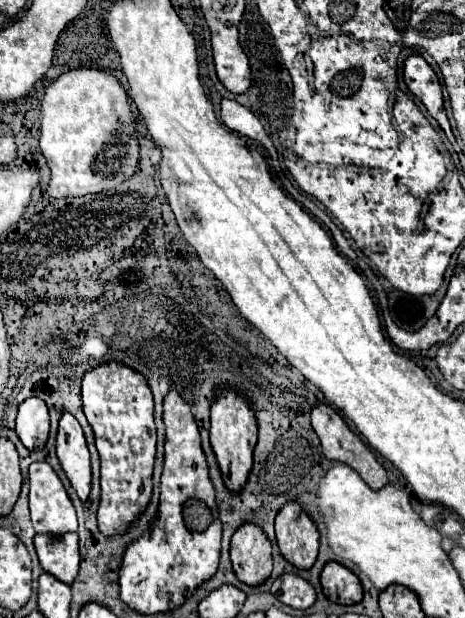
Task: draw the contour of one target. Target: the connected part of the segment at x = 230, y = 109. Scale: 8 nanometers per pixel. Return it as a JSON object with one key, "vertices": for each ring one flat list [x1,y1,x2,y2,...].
{"vertices":[[222,100,220,104,220,118,224,122,224,126,240,136,258,140,260,144,266,146,266,150,274,156,276,150,272,146,272,140,268,138,268,134,264,132,264,126,260,124,260,120,242,104,238,104,236,100]]}

